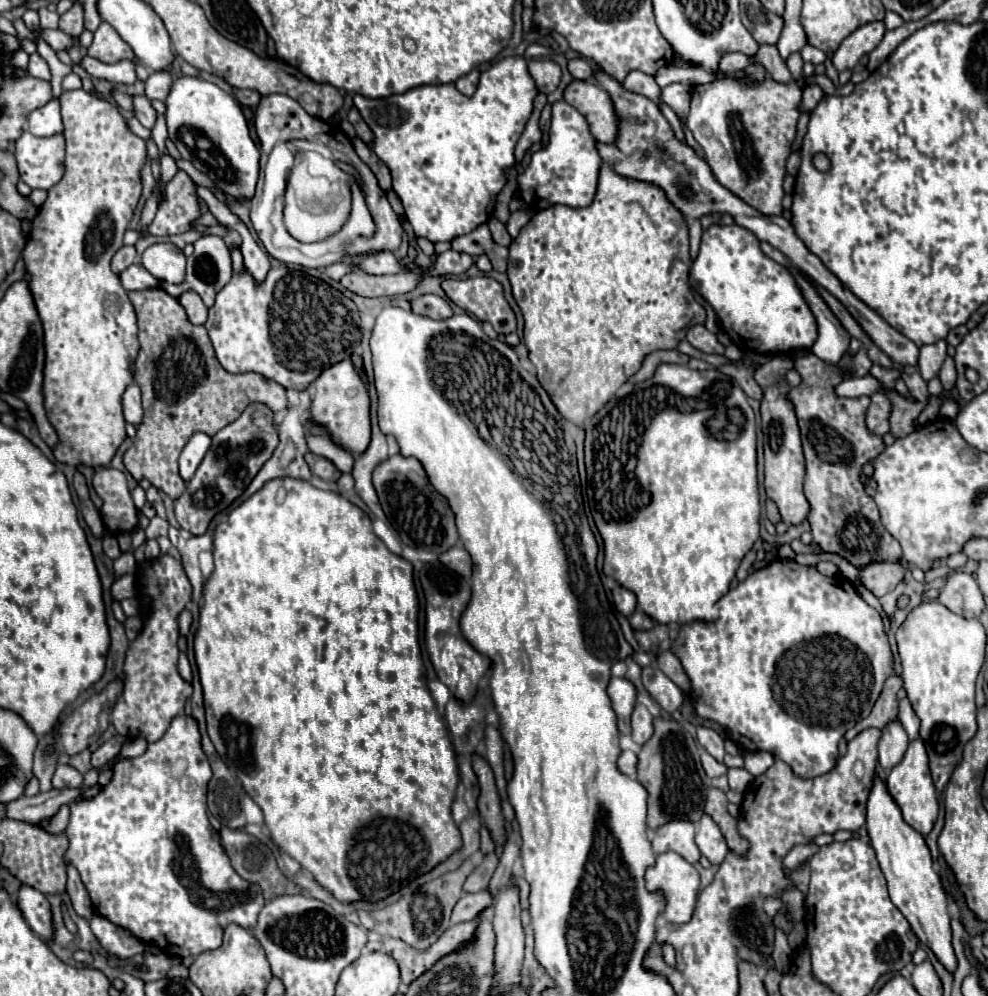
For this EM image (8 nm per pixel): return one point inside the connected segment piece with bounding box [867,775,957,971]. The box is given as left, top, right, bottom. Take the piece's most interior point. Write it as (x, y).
(905, 859)

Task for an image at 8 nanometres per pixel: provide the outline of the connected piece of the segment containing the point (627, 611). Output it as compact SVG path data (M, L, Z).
M617 587L617 589L613 591L613 601L615 601L617 611L623 613L623 615L627 615L627 617L629 617L629 615L635 611L635 607L637 607L637 597L635 597L635 593L629 591L629 589L625 589L625 587Z

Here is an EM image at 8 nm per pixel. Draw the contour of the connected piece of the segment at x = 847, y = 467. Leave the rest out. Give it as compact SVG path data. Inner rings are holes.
M809 353L807 373L803 373L801 385L787 393L787 399L795 407L801 429L807 463L805 497L811 503L811 513L807 519L811 523L813 541L821 547L821 551L839 553L855 567L863 569L863 565L869 565L871 561L897 561L901 557L901 547L883 527L875 501L865 495L865 487L859 481L863 465L873 461L885 449L883 439L871 435L865 427L869 397L837 397L833 387L841 381L843 377L837 367L827 365Z

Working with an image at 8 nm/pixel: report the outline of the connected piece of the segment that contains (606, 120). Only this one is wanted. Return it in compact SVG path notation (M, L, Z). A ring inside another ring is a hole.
M573 79L565 87L565 101L573 105L589 123L591 135L599 143L615 141L615 113L611 99L593 81Z

